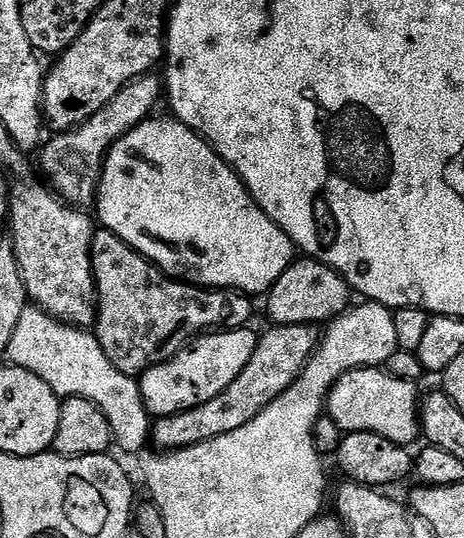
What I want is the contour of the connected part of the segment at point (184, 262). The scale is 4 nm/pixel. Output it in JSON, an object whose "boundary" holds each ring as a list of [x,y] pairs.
{"boundary":[[[172,116],[166,118],[150,117],[131,132],[127,132],[120,138],[117,143],[109,150],[109,155],[105,157],[105,164],[101,168],[101,180],[95,195],[95,207],[97,206],[96,217],[101,217],[100,225],[104,229],[115,232],[117,236],[123,239],[127,245],[135,248],[155,265],[160,266],[166,274],[182,279],[186,282],[194,283],[198,286],[207,286],[210,288],[224,288],[230,292],[240,292],[246,296],[268,295],[269,289],[277,283],[279,276],[287,272],[287,268],[295,260],[295,247],[293,241],[281,230],[281,225],[274,222],[267,216],[267,212],[261,205],[253,199],[252,192],[245,187],[242,178],[233,171],[221,155],[209,145],[206,139],[202,138],[197,131],[192,130],[190,126],[183,122],[178,122]]]}

